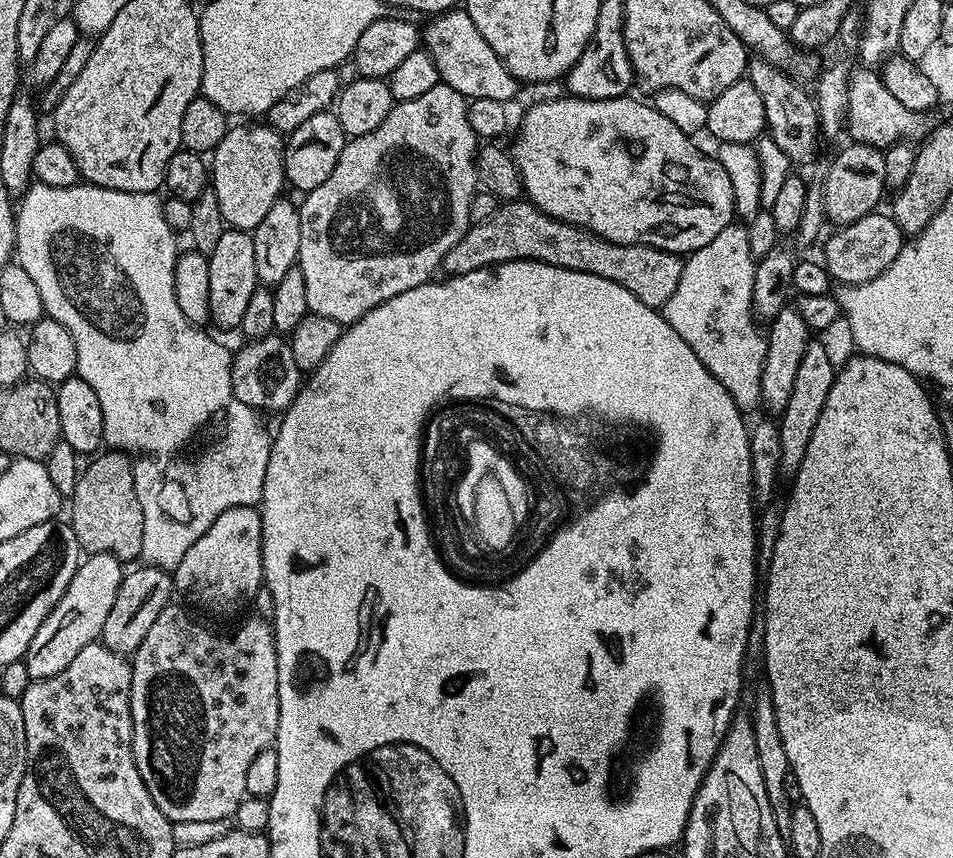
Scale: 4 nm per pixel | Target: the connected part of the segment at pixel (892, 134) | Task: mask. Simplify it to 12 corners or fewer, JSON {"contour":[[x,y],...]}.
{"contour":[[871,67],[851,73],[847,135],[881,150],[923,141],[929,117]]}

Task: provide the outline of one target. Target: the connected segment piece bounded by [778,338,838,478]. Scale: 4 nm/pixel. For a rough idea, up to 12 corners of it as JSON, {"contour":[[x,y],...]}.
{"contour":[[809,339],[779,413],[781,473],[795,477],[838,371]]}

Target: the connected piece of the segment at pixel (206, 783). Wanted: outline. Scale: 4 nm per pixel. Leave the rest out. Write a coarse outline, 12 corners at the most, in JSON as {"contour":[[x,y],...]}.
{"contour":[[158,614],[132,753],[173,824],[235,817],[278,730],[276,633]]}

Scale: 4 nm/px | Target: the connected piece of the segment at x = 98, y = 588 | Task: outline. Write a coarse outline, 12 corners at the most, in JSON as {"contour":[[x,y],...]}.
{"contour":[[81,559],[23,661],[54,678],[99,641],[125,571]]}

